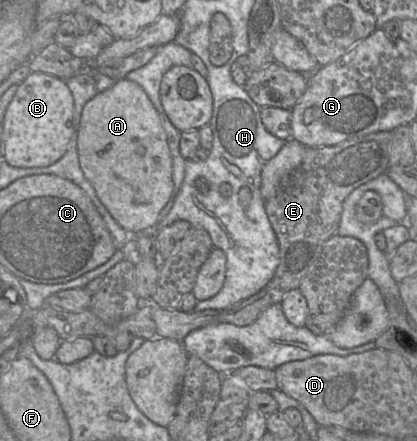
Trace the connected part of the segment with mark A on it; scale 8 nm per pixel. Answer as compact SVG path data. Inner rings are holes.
M120 79L85 104L78 129L77 151L84 176L108 212L129 235L142 233L158 222L159 213L173 191L173 163L159 114L140 85Z

